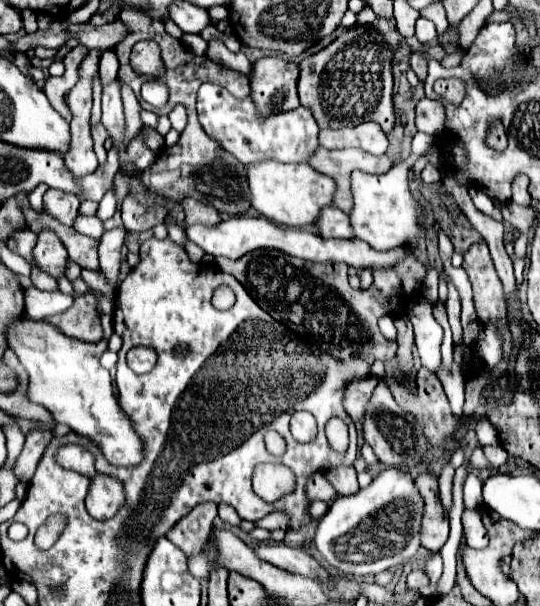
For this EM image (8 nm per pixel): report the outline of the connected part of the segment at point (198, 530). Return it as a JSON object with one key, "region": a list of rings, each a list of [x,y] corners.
{"region":[[[201,503],[169,531],[167,539],[175,543],[187,557],[193,557],[207,543],[215,515],[215,503]]]}

